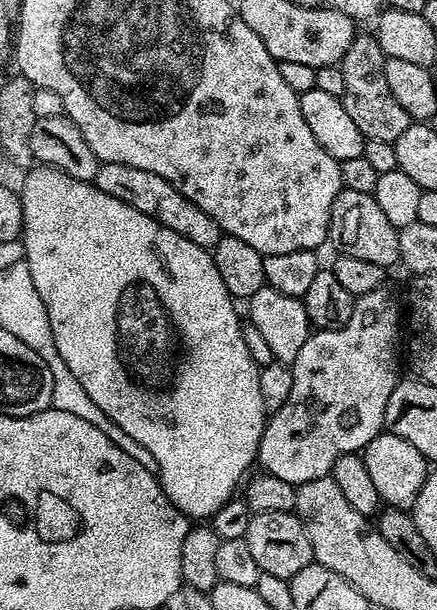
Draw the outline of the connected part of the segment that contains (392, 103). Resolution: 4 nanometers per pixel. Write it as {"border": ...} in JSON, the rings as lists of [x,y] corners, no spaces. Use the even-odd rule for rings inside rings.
{"border":[[[356,35],[350,50],[346,50],[339,62],[345,87],[342,99],[346,114],[350,114],[350,119],[358,125],[358,130],[362,130],[365,140],[382,138],[382,142],[394,142],[408,129],[410,117],[406,110],[402,110],[398,98],[390,94],[390,86],[386,83],[385,59],[382,46],[377,42],[375,35]]]}

